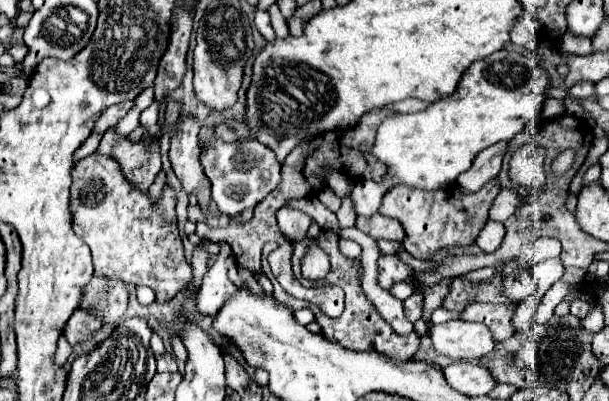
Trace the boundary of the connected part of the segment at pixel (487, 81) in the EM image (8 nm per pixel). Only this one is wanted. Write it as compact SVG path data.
M498 50L484 60L476 60L464 72L452 96L444 96L424 112L386 118L378 128L372 154L388 166L388 174L382 184L358 182L354 186L352 202L356 214L376 214L382 196L394 184L410 184L424 190L454 184L456 176L472 166L478 152L496 142L512 140L528 122L540 118L548 86L550 74L538 66L534 56Z

